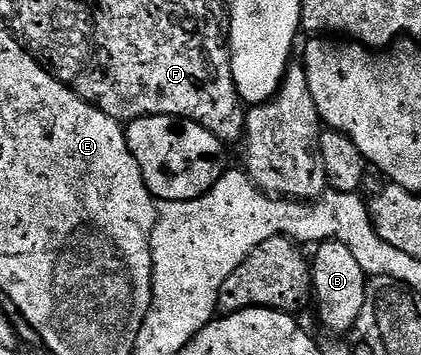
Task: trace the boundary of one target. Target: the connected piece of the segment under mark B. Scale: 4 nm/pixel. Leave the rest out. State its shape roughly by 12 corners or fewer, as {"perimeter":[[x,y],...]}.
{"perimeter":[[342,243],[311,255],[320,326],[352,332],[365,271]]}

